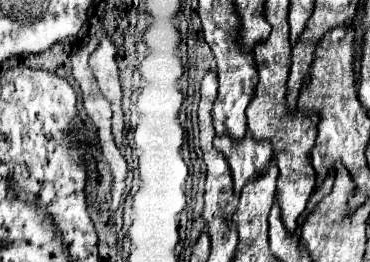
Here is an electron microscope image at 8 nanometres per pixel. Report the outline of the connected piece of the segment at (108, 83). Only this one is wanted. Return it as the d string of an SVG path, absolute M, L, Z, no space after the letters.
M107 32L101 34L101 42L97 50L89 56L89 66L97 78L99 90L111 102L113 108L113 136L115 142L123 144L123 110L121 110L121 82L119 82L119 66L117 66L117 50Z

